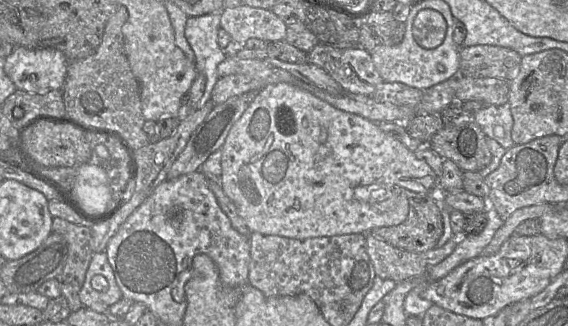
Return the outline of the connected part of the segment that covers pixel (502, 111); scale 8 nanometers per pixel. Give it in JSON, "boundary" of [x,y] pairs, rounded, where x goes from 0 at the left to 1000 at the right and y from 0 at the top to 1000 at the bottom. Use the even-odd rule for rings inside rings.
{"boundary":[[[896,316],[886,322],[859,322],[836,347],[836,377],[850,399],[854,414],[871,426],[891,460],[907,448],[901,429],[903,359]],[[875,387],[884,387],[889,402],[886,423],[877,423],[870,402]]]}

